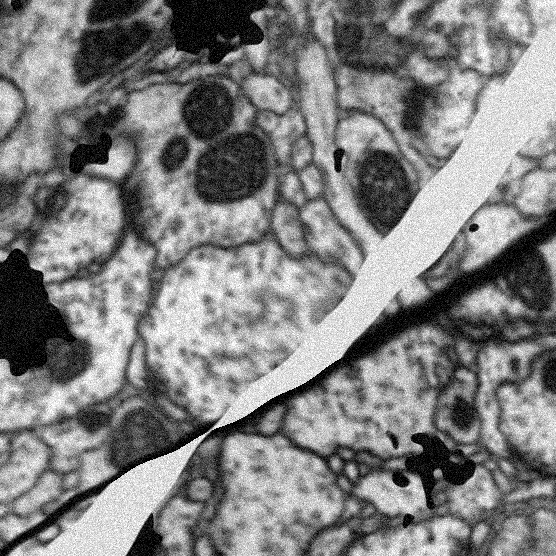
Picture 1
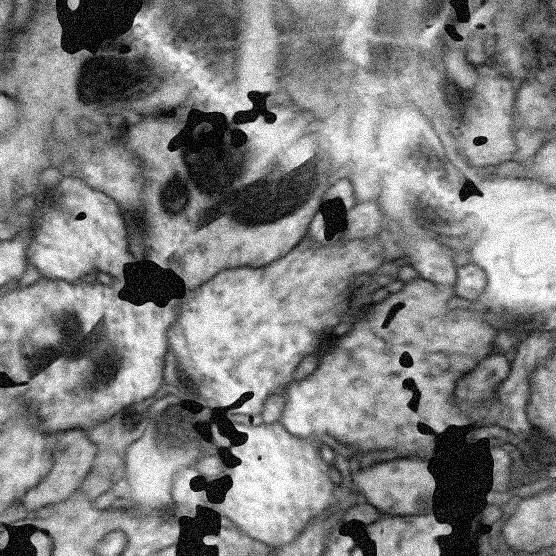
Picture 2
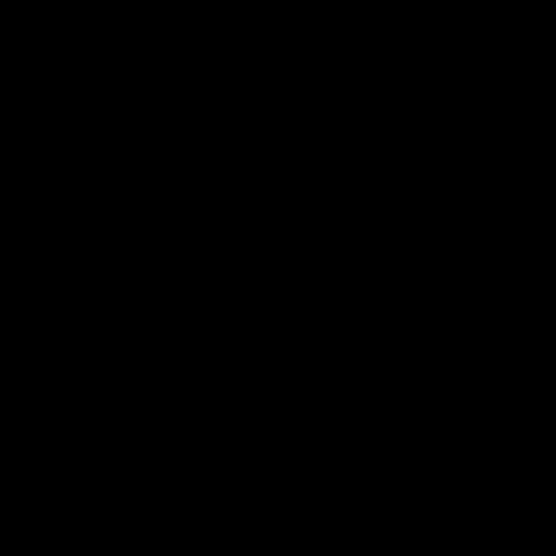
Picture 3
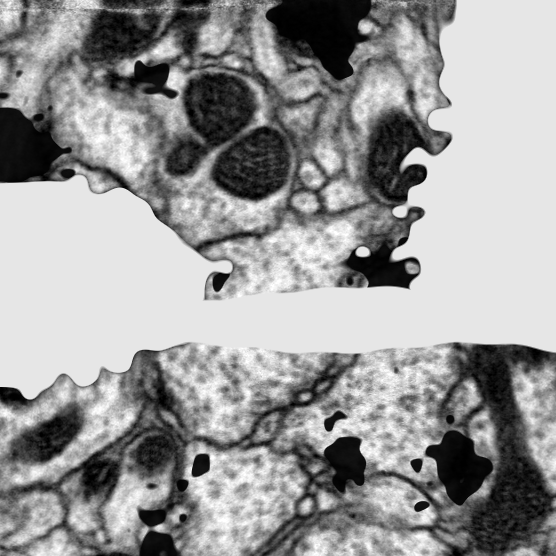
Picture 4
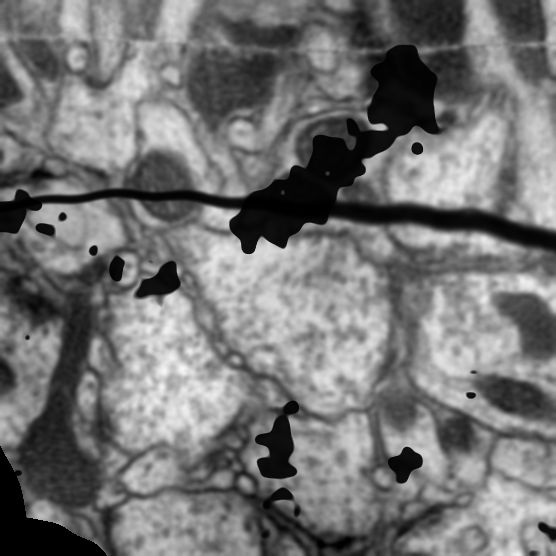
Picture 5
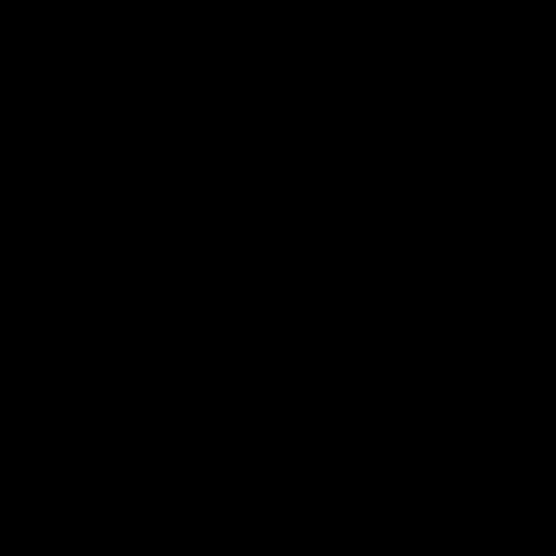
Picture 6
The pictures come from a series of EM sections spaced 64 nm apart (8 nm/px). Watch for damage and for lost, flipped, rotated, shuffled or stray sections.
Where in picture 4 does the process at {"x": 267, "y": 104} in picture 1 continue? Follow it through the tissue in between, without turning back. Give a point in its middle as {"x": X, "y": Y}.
{"x": 297, "y": 87}

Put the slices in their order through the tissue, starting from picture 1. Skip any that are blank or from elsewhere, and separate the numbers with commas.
1, 2, 4, 5

